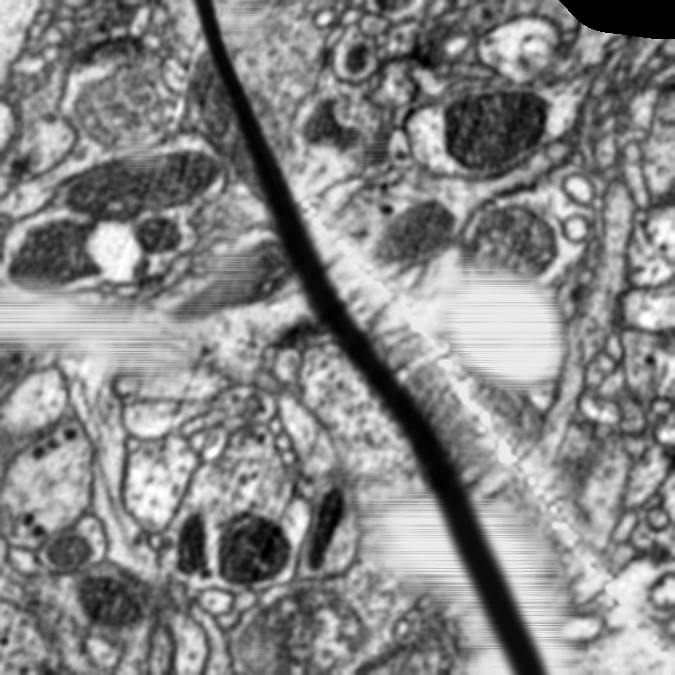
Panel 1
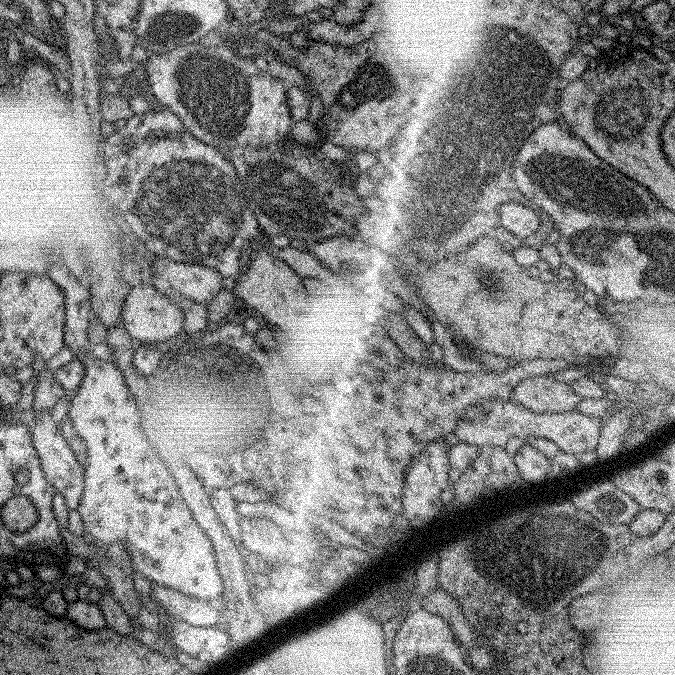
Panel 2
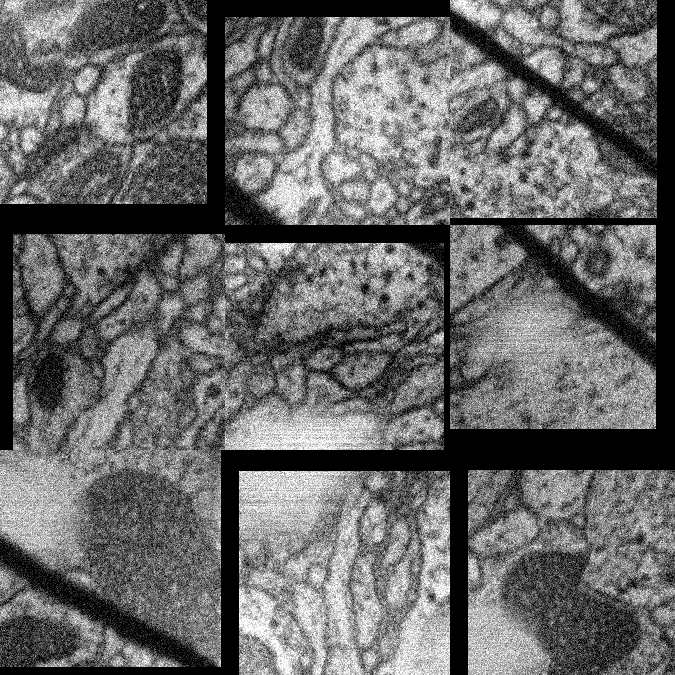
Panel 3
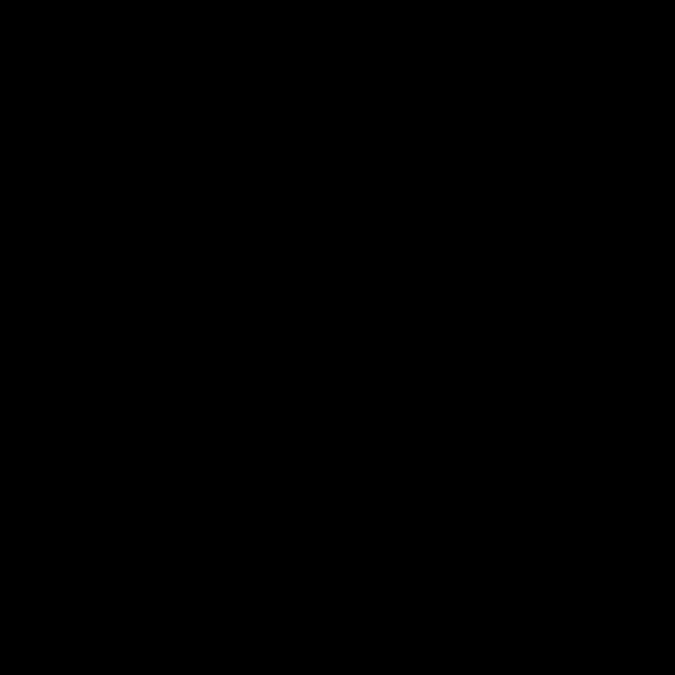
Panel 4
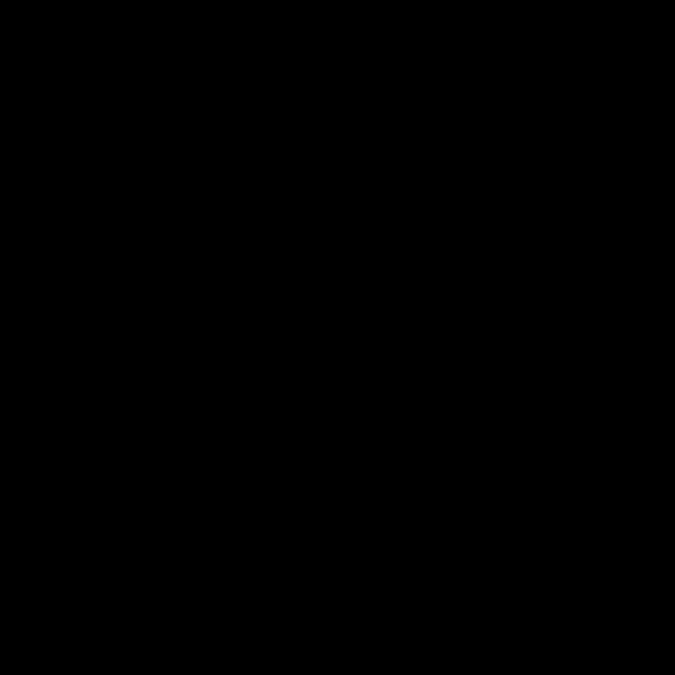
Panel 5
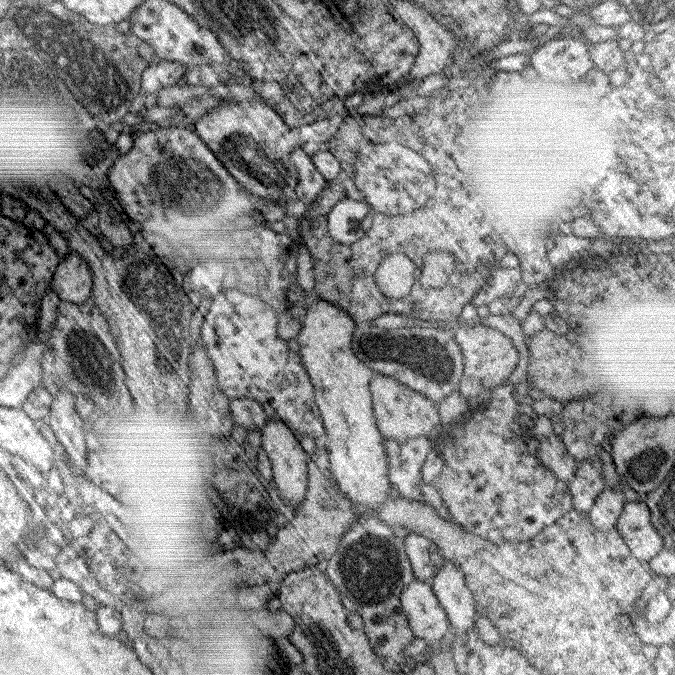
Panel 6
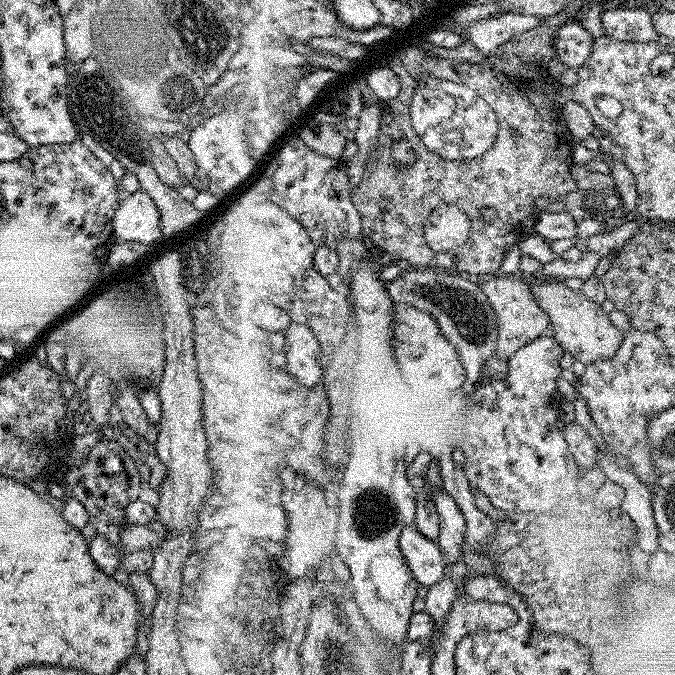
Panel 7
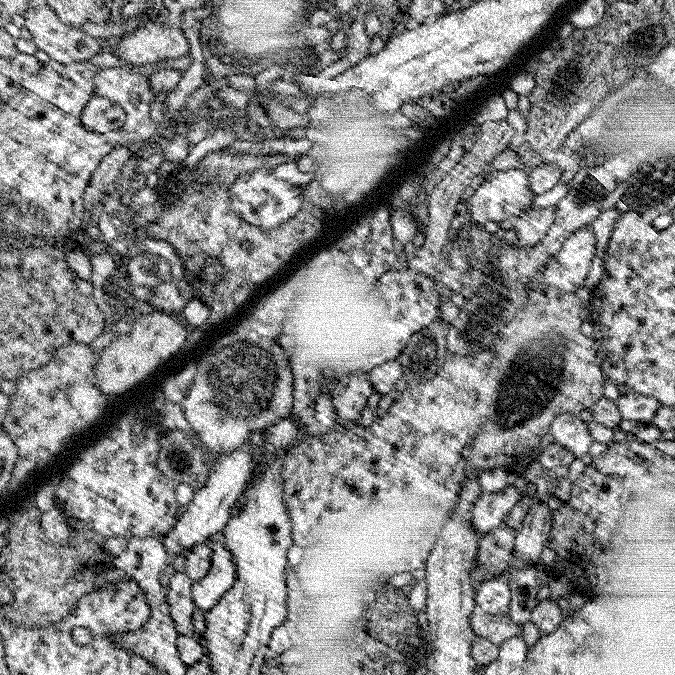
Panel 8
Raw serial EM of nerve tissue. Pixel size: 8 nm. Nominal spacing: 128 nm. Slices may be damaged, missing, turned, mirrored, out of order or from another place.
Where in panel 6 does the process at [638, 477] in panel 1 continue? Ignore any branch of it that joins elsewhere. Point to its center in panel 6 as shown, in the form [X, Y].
[102, 469]

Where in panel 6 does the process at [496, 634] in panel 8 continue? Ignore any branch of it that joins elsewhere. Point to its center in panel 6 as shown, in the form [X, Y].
[311, 537]

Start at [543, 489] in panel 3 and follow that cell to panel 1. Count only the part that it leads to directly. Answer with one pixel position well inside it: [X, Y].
[157, 476]

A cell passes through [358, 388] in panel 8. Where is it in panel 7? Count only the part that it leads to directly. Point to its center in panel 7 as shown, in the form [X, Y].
[302, 350]

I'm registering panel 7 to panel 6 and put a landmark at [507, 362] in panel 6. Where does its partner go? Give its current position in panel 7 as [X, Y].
[539, 325]

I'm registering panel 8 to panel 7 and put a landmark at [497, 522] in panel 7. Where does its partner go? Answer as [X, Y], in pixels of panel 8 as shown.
[133, 541]

